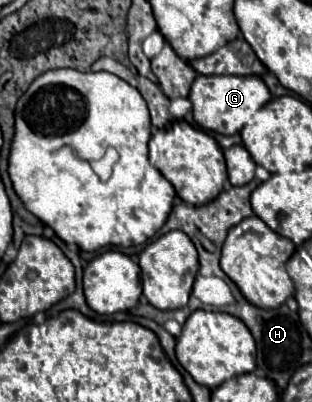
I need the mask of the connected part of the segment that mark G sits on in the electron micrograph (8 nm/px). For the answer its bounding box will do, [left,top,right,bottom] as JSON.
[189,75,271,135]

